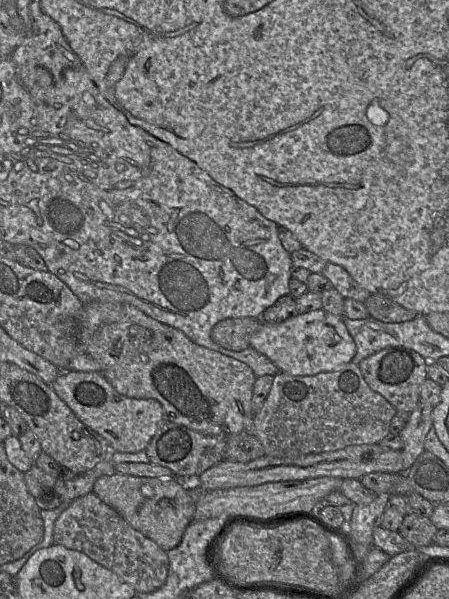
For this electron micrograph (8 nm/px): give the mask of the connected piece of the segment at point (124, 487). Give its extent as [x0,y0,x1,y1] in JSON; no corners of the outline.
[93,473,195,552]

